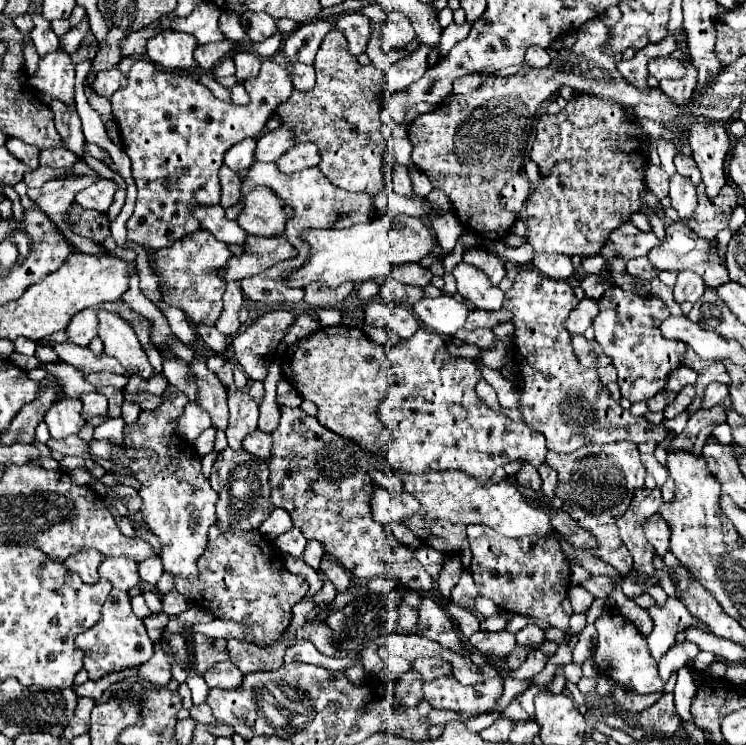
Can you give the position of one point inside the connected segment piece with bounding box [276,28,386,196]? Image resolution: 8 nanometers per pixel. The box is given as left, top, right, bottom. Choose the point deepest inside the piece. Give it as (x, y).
(341, 114)

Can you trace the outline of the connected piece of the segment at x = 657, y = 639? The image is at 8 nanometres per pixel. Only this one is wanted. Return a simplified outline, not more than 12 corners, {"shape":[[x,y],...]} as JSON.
{"shape":[[680,600],[652,606],[654,632],[648,648],[654,660],[688,628],[710,632]]}

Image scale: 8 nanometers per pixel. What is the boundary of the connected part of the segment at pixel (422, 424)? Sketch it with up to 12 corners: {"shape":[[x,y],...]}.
{"shape":[[428,330],[388,348],[394,470],[540,466],[544,436],[476,394]]}

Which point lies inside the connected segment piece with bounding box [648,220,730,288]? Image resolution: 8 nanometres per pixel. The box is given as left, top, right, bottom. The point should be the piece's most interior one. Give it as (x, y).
(682, 250)

